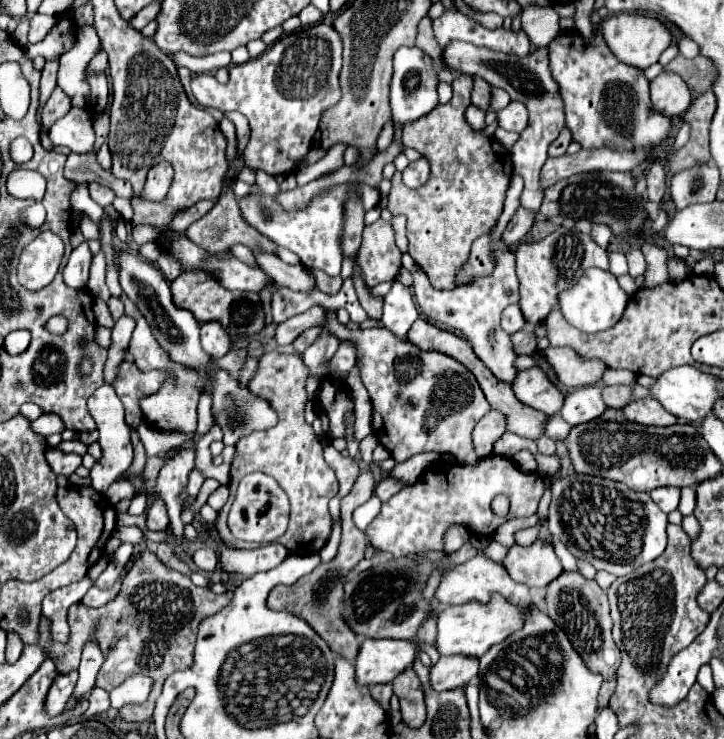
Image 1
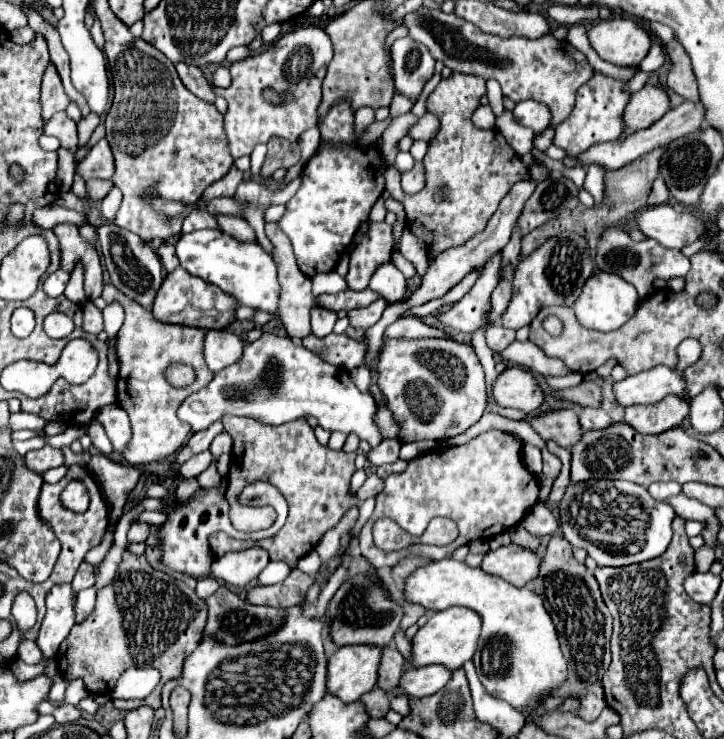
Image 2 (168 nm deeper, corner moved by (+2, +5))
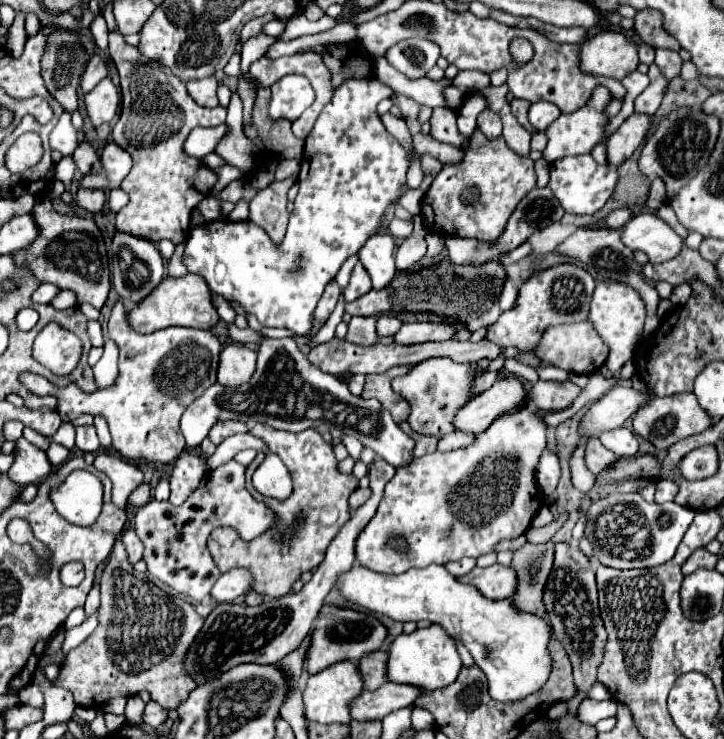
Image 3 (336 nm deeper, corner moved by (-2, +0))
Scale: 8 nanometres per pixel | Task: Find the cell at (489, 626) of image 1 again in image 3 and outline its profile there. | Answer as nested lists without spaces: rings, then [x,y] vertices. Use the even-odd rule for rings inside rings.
[[[432,625],[428,629],[416,629],[410,635],[400,633],[392,641],[386,661],[386,681],[400,685],[414,685],[418,689],[432,691],[450,685],[458,677],[460,667],[462,661],[456,651],[456,641],[440,625]]]

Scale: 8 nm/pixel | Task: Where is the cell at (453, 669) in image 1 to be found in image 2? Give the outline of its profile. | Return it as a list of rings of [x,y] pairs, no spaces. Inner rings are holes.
[[[430,664],[426,668],[412,668],[410,672],[402,674],[400,686],[392,694],[418,696],[418,698],[430,696],[430,694],[442,690],[448,684],[450,676],[452,676],[450,668],[438,668],[438,664]]]

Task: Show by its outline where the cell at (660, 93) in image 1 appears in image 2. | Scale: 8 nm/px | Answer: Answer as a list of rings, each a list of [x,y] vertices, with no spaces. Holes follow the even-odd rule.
[[[644,86],[640,92],[634,92],[626,112],[624,112],[624,124],[626,130],[622,136],[628,136],[630,132],[636,132],[640,128],[648,128],[656,120],[660,120],[670,110],[670,98],[664,90],[664,86]]]

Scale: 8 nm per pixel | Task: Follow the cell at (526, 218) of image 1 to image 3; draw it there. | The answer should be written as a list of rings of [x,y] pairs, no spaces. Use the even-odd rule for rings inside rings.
[[[406,323],[392,337],[398,345],[414,345],[426,341],[446,341],[452,339],[454,327],[450,323]]]

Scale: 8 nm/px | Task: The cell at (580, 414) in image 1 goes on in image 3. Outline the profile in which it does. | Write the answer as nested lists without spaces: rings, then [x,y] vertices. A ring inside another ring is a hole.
[[[620,427],[620,429],[604,433],[600,437],[600,441],[602,441],[602,445],[606,449],[614,451],[616,455],[622,455],[622,457],[638,455],[638,437],[626,427]]]

